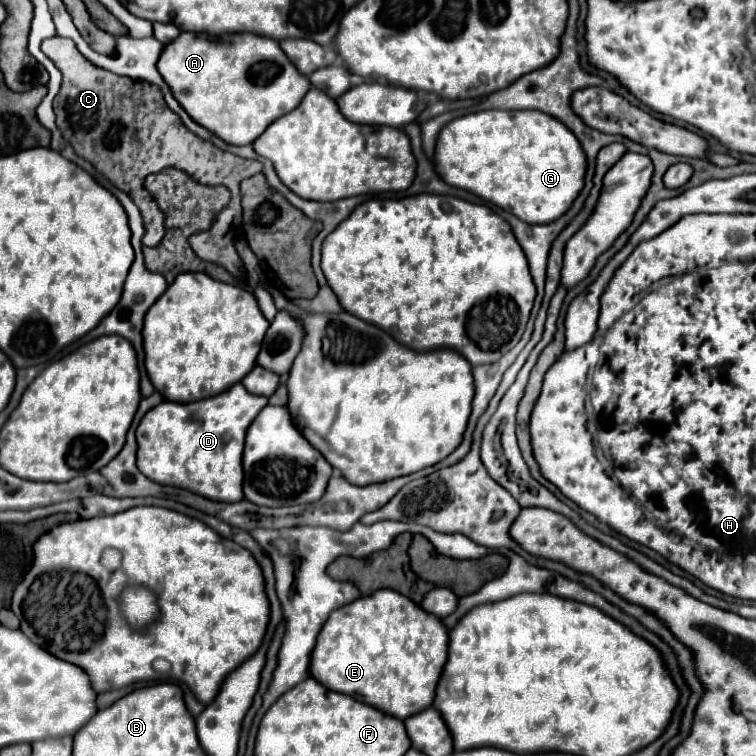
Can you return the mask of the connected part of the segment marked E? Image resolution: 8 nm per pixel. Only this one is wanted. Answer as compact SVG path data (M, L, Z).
M378 589L376 593L358 597L356 601L330 613L310 655L308 673L328 689L352 695L386 715L396 715L396 719L406 719L408 715L416 715L416 711L432 705L436 683L446 663L446 651L448 629L440 619L436 619L436 615L424 613L420 605L392 589Z

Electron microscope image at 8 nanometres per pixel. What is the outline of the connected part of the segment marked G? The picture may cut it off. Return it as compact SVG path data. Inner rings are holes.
M490 109L458 117L440 129L436 137L434 169L444 183L466 189L526 223L552 223L568 211L584 187L586 155L572 131L546 113Z

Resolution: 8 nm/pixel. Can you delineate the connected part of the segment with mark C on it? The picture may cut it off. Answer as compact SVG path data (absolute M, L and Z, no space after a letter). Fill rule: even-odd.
M50 37L42 43L40 49L48 59L52 59L64 77L62 87L54 99L56 125L76 155L88 159L98 173L102 173L114 187L128 193L136 203L146 227L142 239L146 247L156 247L164 237L164 217L152 195L144 189L144 179L150 173L158 173L164 167L180 169L202 185L228 187L232 193L228 207L232 203L240 205L240 181L260 173L262 163L240 159L192 135L180 117L166 107L164 97L156 85L120 77L86 63L80 51L76 51L72 39Z

